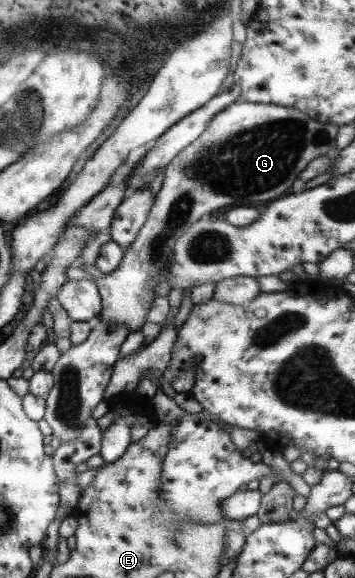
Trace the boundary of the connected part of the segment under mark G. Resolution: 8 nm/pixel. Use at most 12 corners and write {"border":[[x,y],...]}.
{"border":[[233,102],[163,169],[98,318],[140,330],[176,239],[280,197],[336,126]]}

